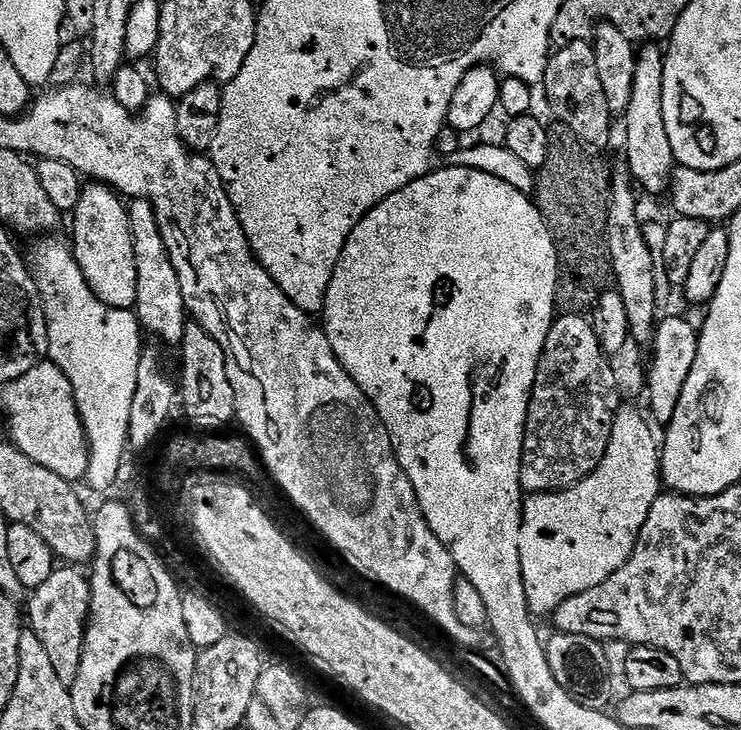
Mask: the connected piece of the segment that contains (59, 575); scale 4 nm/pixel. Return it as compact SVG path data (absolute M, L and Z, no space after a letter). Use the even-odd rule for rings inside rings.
M60 566L31 593L32 601L26 604L26 616L30 621L31 631L44 646L46 654L50 654L50 662L54 662L54 670L58 670L58 678L71 686L82 662L84 649L84 631L88 628L88 614L92 611L92 585L89 577L84 576L79 567Z

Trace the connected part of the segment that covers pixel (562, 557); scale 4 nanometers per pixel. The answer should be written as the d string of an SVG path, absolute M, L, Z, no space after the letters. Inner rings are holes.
M621 405L608 452L595 472L563 492L538 492L525 499L526 527L520 532L520 557L526 596L533 613L555 613L561 602L604 584L627 560L631 560L638 533L650 514L650 506L654 506L656 497L662 492L662 460L652 460L648 432L640 428L640 420L645 419L647 415L641 409Z

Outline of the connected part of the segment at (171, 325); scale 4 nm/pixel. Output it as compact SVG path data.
M133 199L128 204L128 217L134 238L134 254L138 270L138 294L134 305L136 318L145 333L153 332L158 339L165 340L168 344L179 345L184 339L184 330L190 317L182 298L182 282L166 250L166 242L162 238L156 211L149 200Z

